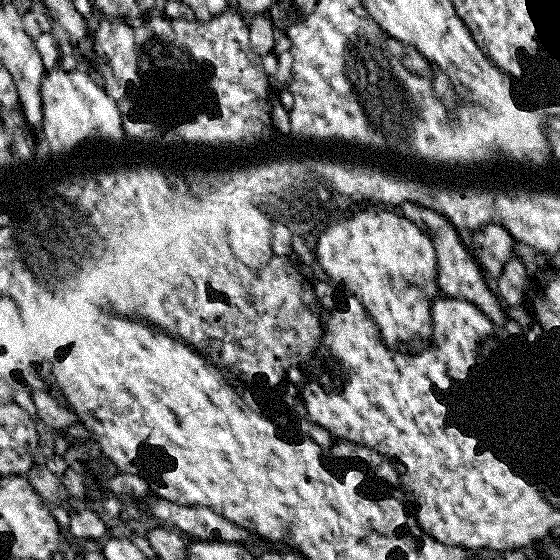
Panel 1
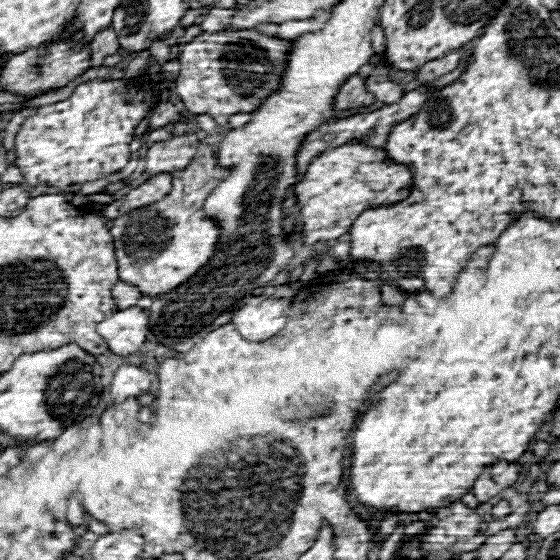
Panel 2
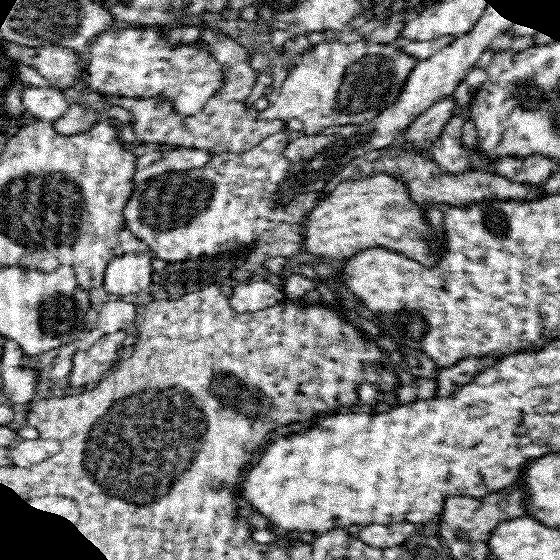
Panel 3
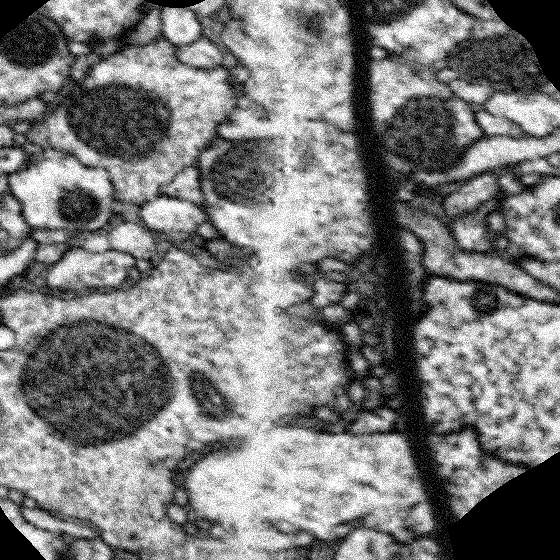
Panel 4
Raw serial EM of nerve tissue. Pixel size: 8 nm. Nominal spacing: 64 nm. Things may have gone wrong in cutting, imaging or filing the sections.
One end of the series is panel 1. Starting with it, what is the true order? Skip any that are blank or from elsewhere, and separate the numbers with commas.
1, 2, 3, 4

